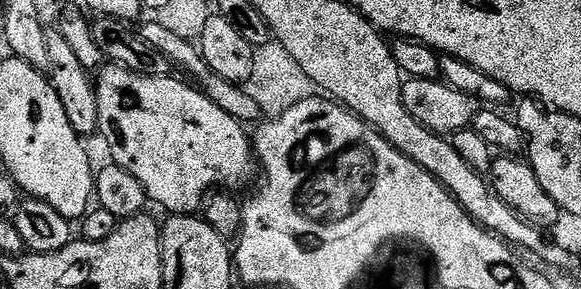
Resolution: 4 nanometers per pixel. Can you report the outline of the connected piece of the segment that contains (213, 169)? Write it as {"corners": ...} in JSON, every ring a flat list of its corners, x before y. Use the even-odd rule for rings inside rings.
{"corners":[[104,66,99,69,98,75,95,77,96,98,98,100,98,122,100,123,98,132,108,143,108,152,111,159,118,166,122,166,126,170,130,170,130,174,134,174,134,178,138,178,138,182,142,182,142,186,146,190,149,201,153,205,161,204,168,214,196,214,201,211,202,205,206,197,213,190,236,190,232,188,244,188,248,184,248,175,251,174,252,168,254,172,254,144,246,133,245,125,239,124,234,118,230,118,230,114,226,114,226,110,214,106,214,102,210,102,210,98,206,98,206,94,201,92,199,88,191,83,183,84,180,80,175,80,172,74,166,76,143,76,137,72,131,72,119,66]]}

